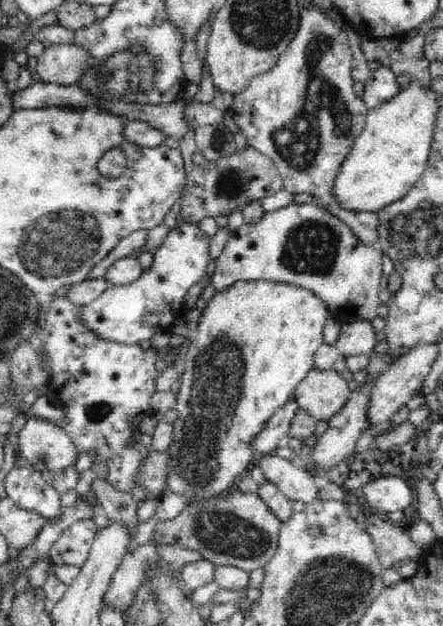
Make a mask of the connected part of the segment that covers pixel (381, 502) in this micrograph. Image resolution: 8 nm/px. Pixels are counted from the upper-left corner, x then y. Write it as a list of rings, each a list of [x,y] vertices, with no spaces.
[[[381,477],[363,485],[363,492],[370,508],[384,514],[403,511],[414,501],[414,490],[408,478]]]

